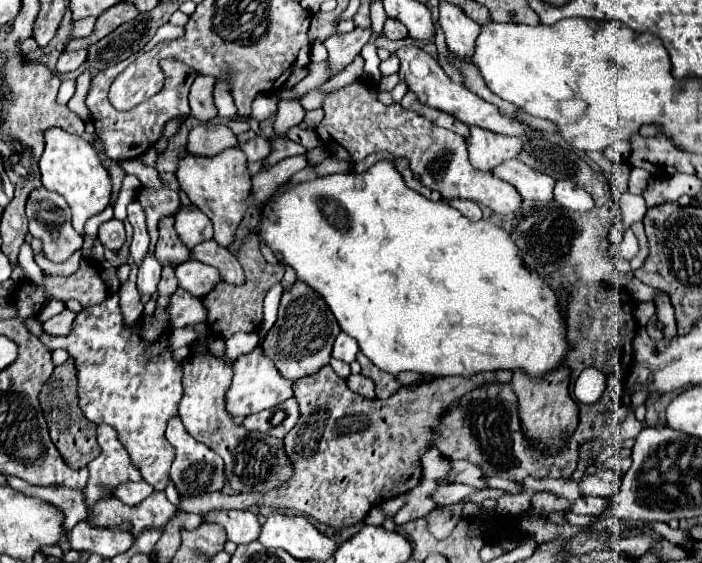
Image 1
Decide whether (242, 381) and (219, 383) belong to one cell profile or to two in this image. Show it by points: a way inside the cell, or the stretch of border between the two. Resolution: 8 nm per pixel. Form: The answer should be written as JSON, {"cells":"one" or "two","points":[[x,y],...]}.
{"cells":"two","points":[[232,362],[234,375],[231,386],[228,392],[225,393],[225,403],[229,415],[234,417]]}

